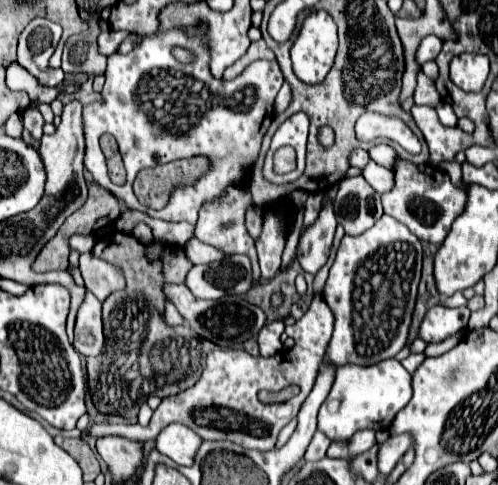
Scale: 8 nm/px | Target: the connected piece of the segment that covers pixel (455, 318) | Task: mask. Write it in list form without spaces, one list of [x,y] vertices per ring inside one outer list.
[[[432,306],[422,324],[420,324],[420,338],[424,342],[442,342],[444,338],[464,330],[468,326],[470,310],[466,306],[460,308],[444,308],[444,306]]]

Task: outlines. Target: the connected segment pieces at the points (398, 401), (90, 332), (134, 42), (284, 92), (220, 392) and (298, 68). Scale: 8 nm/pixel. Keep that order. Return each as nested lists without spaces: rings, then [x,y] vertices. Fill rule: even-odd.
[[[394,358],[376,362],[374,366],[338,366],[332,390],[318,412],[318,430],[322,430],[330,440],[350,440],[358,430],[364,428],[388,428],[410,398],[410,374]]]
[[[86,290],[84,302],[78,308],[76,328],[74,328],[74,348],[82,356],[96,356],[104,348],[104,334],[102,334],[102,302]]]
[[[132,32],[132,34],[128,34],[128,36],[122,40],[122,44],[118,46],[118,52],[120,52],[120,54],[128,54],[134,46],[138,46],[138,42],[142,42],[142,38],[144,38],[144,36],[134,34],[134,32]]]
[[[283,84],[274,102],[274,113],[282,114],[288,108],[288,102],[290,102],[290,86]]]
[[[316,294],[308,312],[294,326],[286,328],[286,334],[296,340],[294,348],[282,350],[272,358],[254,358],[244,350],[232,348],[214,350],[206,356],[206,366],[202,370],[198,384],[176,396],[164,398],[162,404],[154,410],[154,416],[146,428],[140,424],[92,424],[88,434],[92,438],[112,434],[144,442],[154,440],[160,434],[160,430],[164,430],[168,424],[182,422],[190,426],[196,434],[200,434],[204,440],[230,440],[234,444],[260,452],[272,450],[278,432],[292,418],[296,418],[302,402],[306,400],[306,396],[314,386],[318,366],[332,338],[332,328],[334,316],[326,306],[324,298]],[[292,384],[300,386],[300,394],[284,404],[262,404],[258,400],[258,390],[282,390]]]
[[[312,10],[304,18],[296,38],[290,50],[294,73],[306,84],[323,82],[338,48],[334,20],[326,10]]]

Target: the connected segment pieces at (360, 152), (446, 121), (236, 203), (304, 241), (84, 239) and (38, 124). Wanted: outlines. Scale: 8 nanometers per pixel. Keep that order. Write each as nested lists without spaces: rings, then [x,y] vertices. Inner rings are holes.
[[[356,148],[352,151],[349,161],[352,167],[362,169],[370,161],[370,156],[367,151],[361,148]]]
[[[440,102],[440,104],[436,106],[436,112],[438,112],[438,118],[440,118],[440,122],[442,122],[444,126],[456,126],[458,118],[456,118],[456,114],[454,114],[454,110],[452,110],[450,104]]]
[[[228,186],[216,200],[212,202],[204,202],[200,212],[198,212],[198,224],[196,224],[196,232],[194,236],[204,242],[210,244],[214,248],[218,248],[220,252],[224,252],[226,256],[232,254],[246,254],[252,260],[252,286],[260,284],[260,268],[258,268],[258,258],[256,258],[256,248],[254,248],[254,240],[248,234],[246,226],[244,226],[244,212],[250,206],[250,194],[248,192],[240,192],[234,186]]]
[[[324,202],[318,220],[306,228],[298,244],[298,262],[304,272],[316,274],[328,260],[332,240],[336,230],[336,216],[332,212],[332,204]]]
[[[74,234],[70,238],[70,250],[76,250],[78,254],[84,254],[90,250],[90,236],[82,236],[82,234]]]
[[[30,108],[22,114],[22,118],[24,118],[24,130],[28,130],[34,140],[40,140],[42,138],[42,128],[44,128],[42,114],[36,108]]]

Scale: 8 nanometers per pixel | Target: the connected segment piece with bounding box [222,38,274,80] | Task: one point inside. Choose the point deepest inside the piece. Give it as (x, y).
(258, 49)

